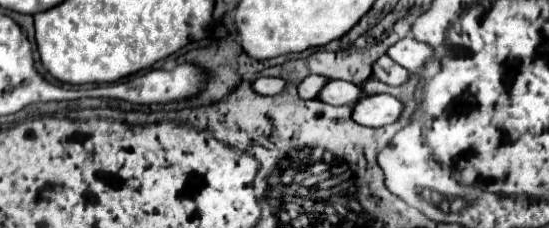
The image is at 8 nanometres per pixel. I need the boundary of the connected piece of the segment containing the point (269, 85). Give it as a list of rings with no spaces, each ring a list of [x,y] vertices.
[[[259,77],[253,85],[253,91],[257,91],[259,95],[277,95],[279,91],[283,91],[283,79],[279,77]]]

